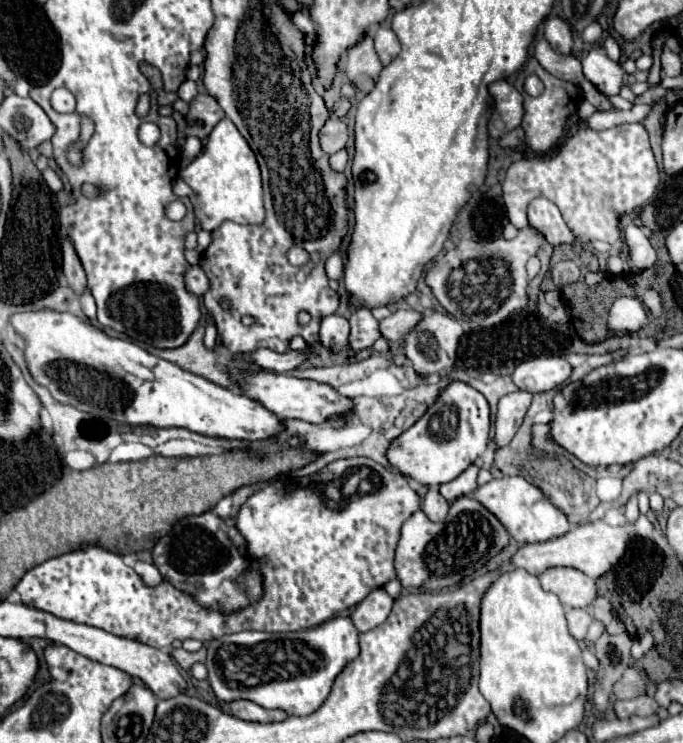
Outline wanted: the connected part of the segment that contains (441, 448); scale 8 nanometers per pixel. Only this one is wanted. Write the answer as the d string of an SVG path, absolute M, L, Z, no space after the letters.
M451 383L431 409L405 433L391 441L387 461L401 475L423 485L443 485L459 477L485 451L489 437L489 405L487 399L465 383Z

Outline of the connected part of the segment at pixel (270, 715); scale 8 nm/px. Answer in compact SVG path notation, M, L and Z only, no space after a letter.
M245 699L231 701L229 709L231 709L231 715L235 715L239 719L245 719L245 721L267 723L267 721L283 721L283 719L287 719L285 711L281 711L281 709L265 709L265 707L257 705L257 703L245 701Z

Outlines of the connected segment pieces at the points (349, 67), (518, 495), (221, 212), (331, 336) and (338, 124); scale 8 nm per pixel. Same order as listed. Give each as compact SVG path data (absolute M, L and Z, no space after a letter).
M365 33L359 43L347 49L345 53L345 71L355 87L369 93L381 73L383 65L373 49L373 37Z
M515 475L515 477L499 477L499 479L491 479L485 485L479 485L473 493L473 499L477 499L483 507L487 507L509 531L509 535L517 541L517 543L539 543L539 541L549 541L555 537L565 535L571 525L565 517L565 513L561 509L557 509L539 487L535 487L533 483L525 481L523 477Z
M227 117L213 127L205 149L181 171L181 179L193 189L189 199L193 203L195 217L205 231L217 229L225 219L241 225L253 225L261 223L265 217L261 173L255 153L247 147L247 141Z
M327 315L323 319L321 329L319 329L321 345L331 349L331 351L343 351L347 347L347 337L349 337L349 321L343 319L341 315Z
M331 117L321 129L321 147L325 153L333 155L347 143L347 125L339 117Z

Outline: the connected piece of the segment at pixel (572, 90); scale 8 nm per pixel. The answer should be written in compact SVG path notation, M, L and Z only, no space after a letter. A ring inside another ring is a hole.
M531 57L531 59L525 63L525 67L517 73L517 77L513 79L513 87L523 95L525 117L523 117L523 121L521 121L521 127L523 127L523 131L525 131L525 145L527 145L533 153L547 153L547 151L551 151L551 147L555 147L557 141L561 141L563 129L565 129L565 123L567 123L569 115L577 113L577 107L579 107L581 101L583 101L581 89L579 89L575 83L557 79L555 75L551 75L549 71L545 71L535 57ZM529 75L537 75L537 77L541 77L541 81L545 83L545 91L543 91L539 97L529 97L529 95L525 95L525 91L523 91L523 81L525 81L525 77L529 77Z

